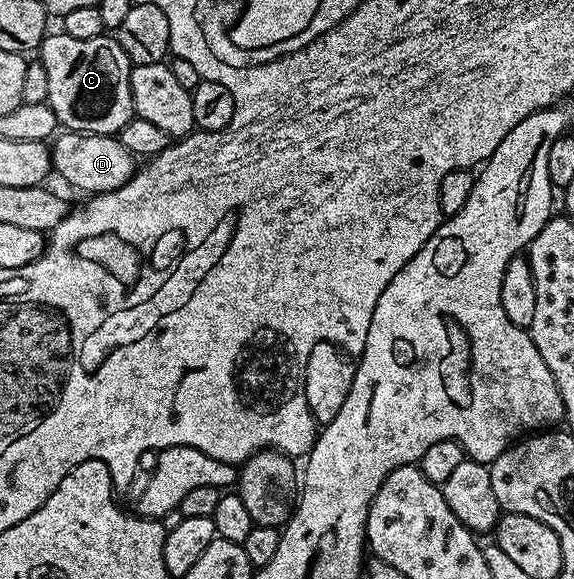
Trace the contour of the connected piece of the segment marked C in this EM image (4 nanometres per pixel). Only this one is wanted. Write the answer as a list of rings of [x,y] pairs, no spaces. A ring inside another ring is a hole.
[[[63,31],[49,32],[40,43],[38,59],[42,67],[46,67],[46,80],[50,87],[47,108],[52,109],[57,122],[65,130],[110,137],[119,134],[120,129],[132,120],[130,75],[133,64],[115,36],[74,39]]]

